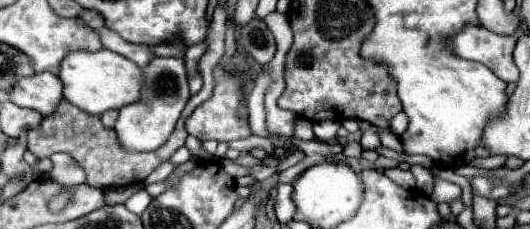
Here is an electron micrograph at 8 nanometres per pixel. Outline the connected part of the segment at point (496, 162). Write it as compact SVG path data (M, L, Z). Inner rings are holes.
M488 156L488 158L474 158L472 164L478 168L502 168L506 162L506 156Z

